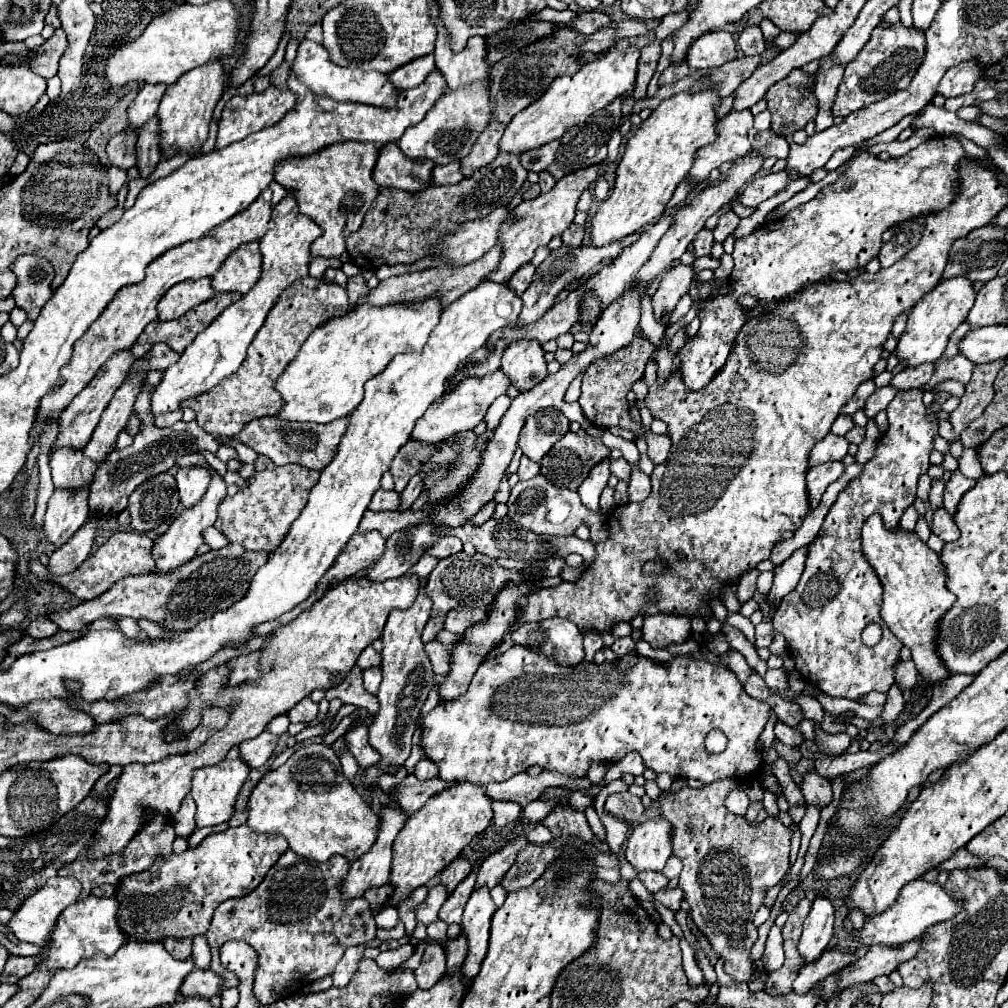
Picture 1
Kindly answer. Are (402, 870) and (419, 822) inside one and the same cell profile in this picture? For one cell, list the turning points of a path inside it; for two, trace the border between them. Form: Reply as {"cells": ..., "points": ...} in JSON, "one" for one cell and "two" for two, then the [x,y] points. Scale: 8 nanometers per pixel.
{"cells":"one","points":[[406,863]]}

